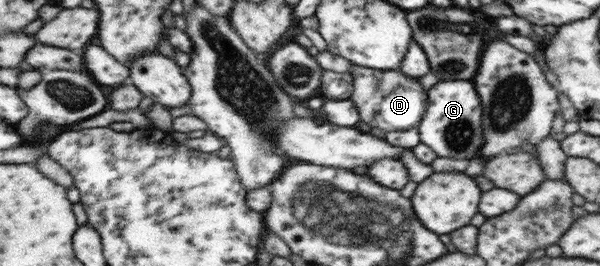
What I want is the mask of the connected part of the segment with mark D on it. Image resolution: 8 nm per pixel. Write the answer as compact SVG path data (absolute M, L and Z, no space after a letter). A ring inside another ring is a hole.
M351 63L349 68L353 88L349 100L353 102L359 114L359 120L379 130L408 130L417 126L425 116L425 90L415 84L415 78L402 73L401 70L375 70Z

